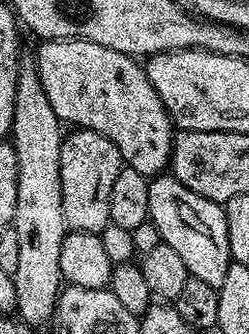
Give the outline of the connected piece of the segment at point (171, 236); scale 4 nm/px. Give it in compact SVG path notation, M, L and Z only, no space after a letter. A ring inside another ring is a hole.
M171 174L151 177L148 189L148 220L158 230L163 244L171 246L182 257L182 262L186 262L188 275L202 278L202 282L210 282L210 286L220 288L229 264L233 263L225 205L210 198L202 198L202 194L194 194L194 190L182 186L182 182L178 182Z

